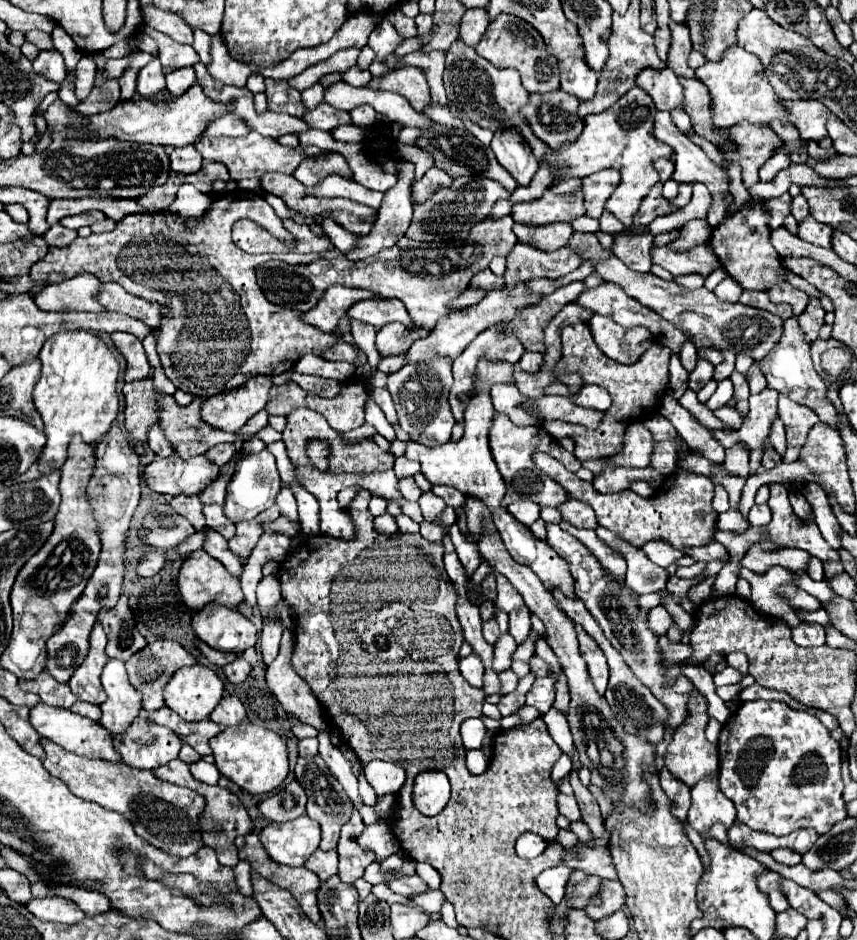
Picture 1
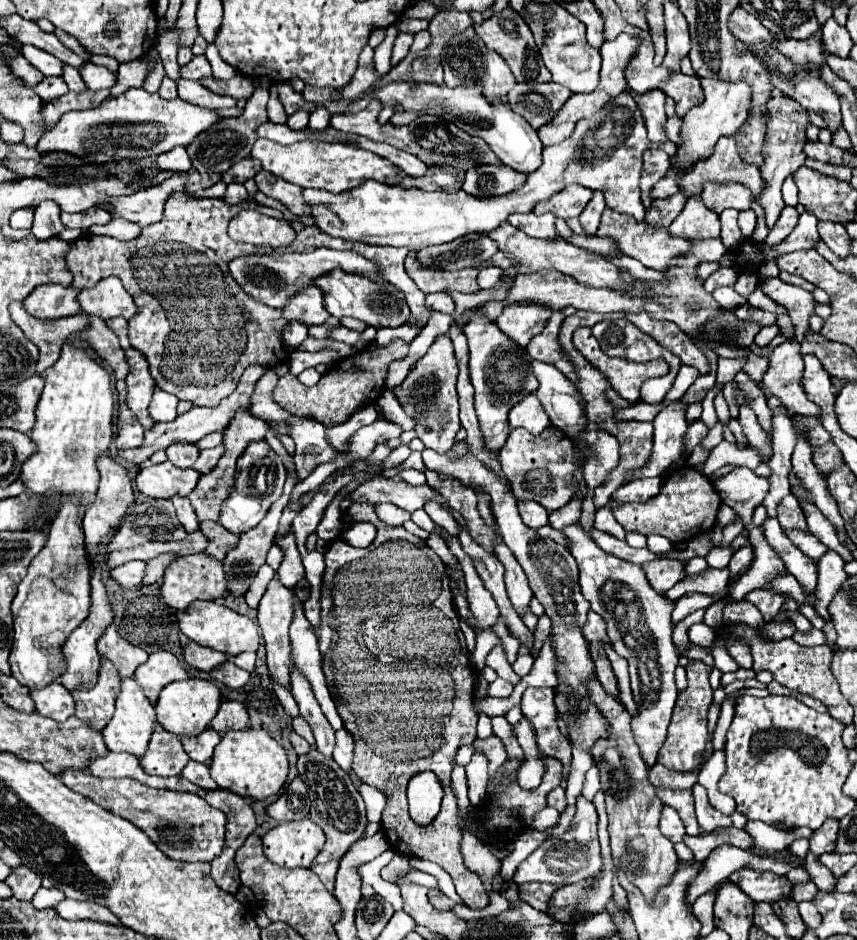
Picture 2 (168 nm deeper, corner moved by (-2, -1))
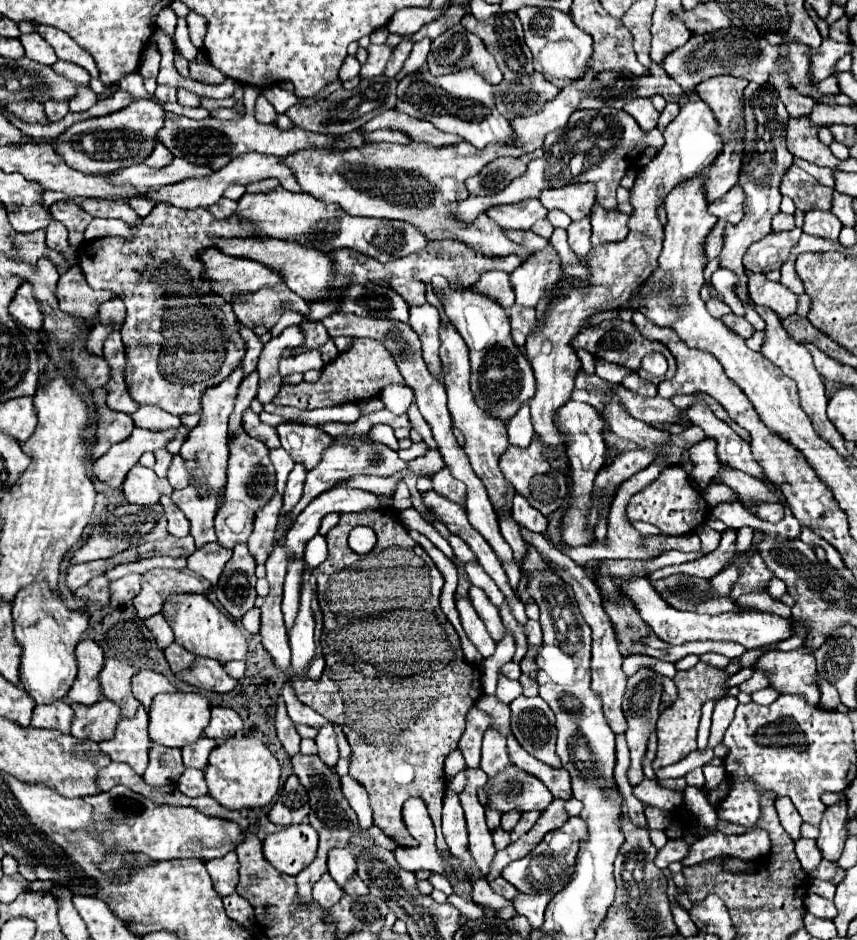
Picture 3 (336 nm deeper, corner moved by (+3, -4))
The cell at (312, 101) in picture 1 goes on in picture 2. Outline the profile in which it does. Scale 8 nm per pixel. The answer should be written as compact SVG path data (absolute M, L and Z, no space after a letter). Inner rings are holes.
M297 111L287 119L287 125L295 131L301 131L301 129L307 127L307 121L309 121L309 113L307 111Z

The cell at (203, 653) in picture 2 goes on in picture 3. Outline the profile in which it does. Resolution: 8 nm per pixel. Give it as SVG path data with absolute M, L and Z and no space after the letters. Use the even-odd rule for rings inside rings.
M170 644L166 650L164 650L164 656L166 656L166 662L170 666L172 672L182 672L186 666L192 664L194 656L190 652L186 652L182 646L178 644Z

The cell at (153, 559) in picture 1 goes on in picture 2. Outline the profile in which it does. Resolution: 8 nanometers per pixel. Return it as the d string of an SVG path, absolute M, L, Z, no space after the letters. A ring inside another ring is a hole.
M127 561L125 565L115 567L111 571L111 577L127 589L135 589L143 583L145 573L147 573L147 563L145 561Z

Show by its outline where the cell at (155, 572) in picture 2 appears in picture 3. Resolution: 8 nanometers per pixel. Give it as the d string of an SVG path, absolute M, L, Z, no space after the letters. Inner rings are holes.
M128 574L110 584L110 600L114 602L130 602L140 592L140 574Z

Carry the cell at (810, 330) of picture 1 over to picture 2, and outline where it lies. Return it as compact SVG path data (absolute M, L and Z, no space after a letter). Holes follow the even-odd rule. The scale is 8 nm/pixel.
M763 279L761 281L763 291L779 305L785 305L789 309L789 317L795 325L795 339L801 341L805 333L809 331L809 319L815 315L815 299L813 293L797 287L783 283L781 279Z

